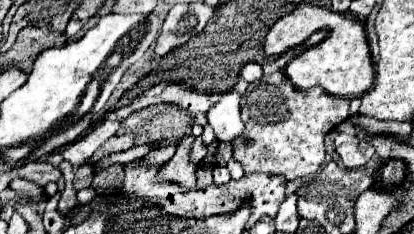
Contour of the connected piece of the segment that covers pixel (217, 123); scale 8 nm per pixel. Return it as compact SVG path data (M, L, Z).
M229 90L221 94L219 102L207 110L207 122L213 128L217 140L229 142L235 136L239 136L239 132L243 132L243 122L239 116L239 100L241 96Z

